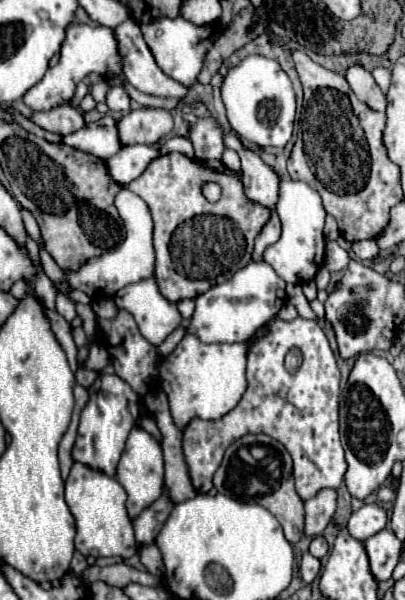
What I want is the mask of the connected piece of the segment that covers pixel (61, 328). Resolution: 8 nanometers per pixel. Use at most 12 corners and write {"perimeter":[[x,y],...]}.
{"perimeter":[[45,310],[71,370],[77,370],[77,346],[71,324],[57,312]]}

